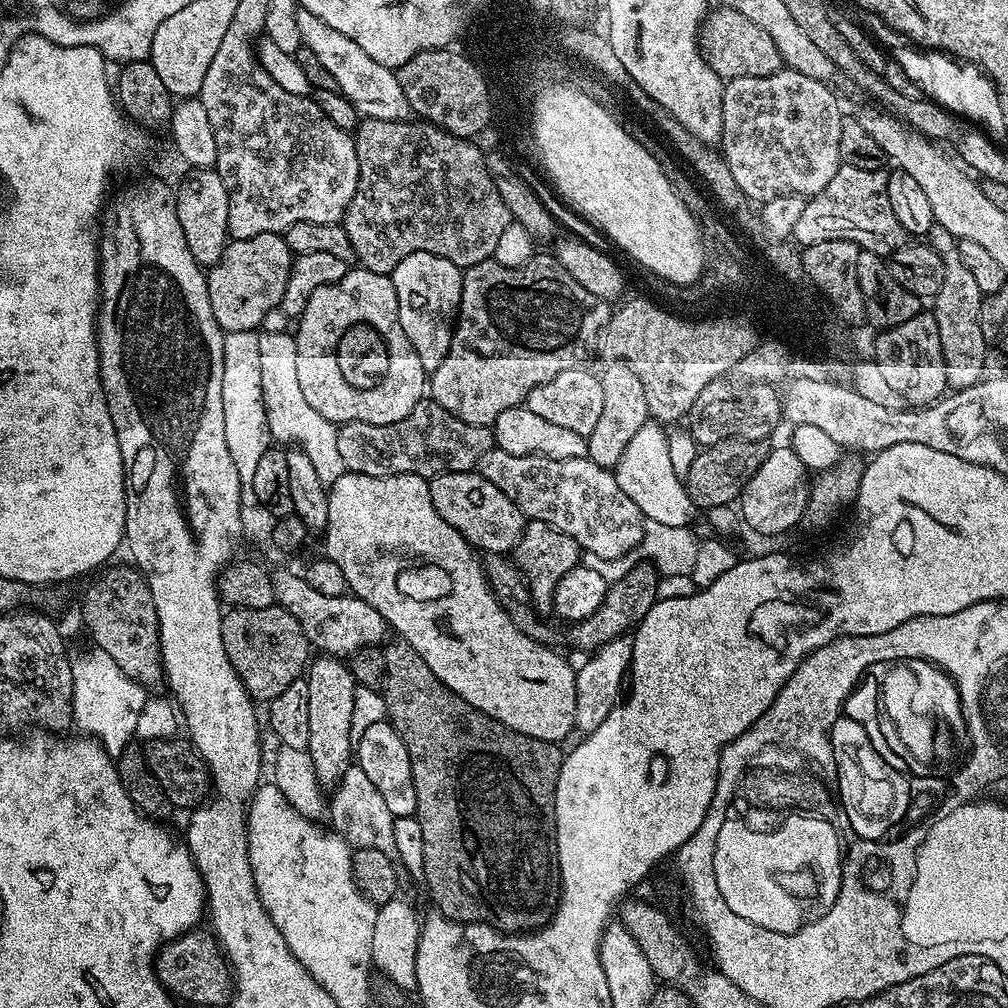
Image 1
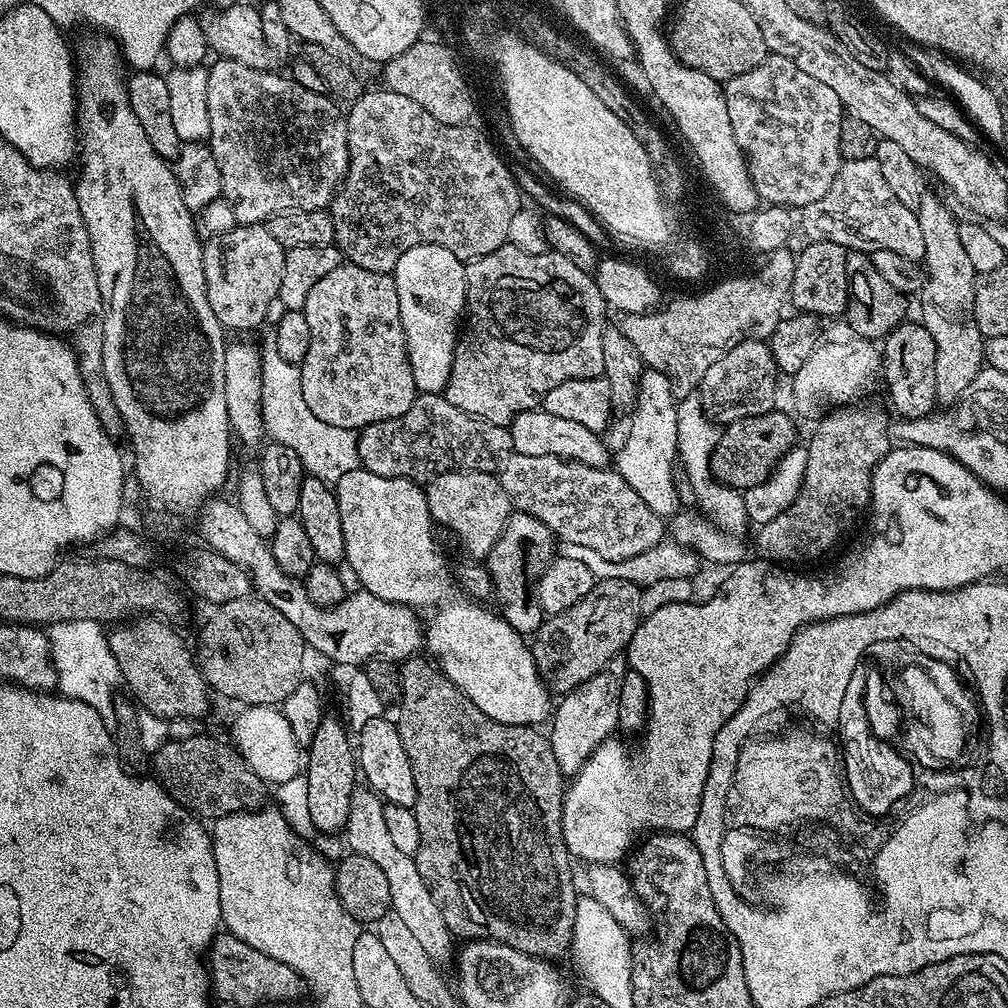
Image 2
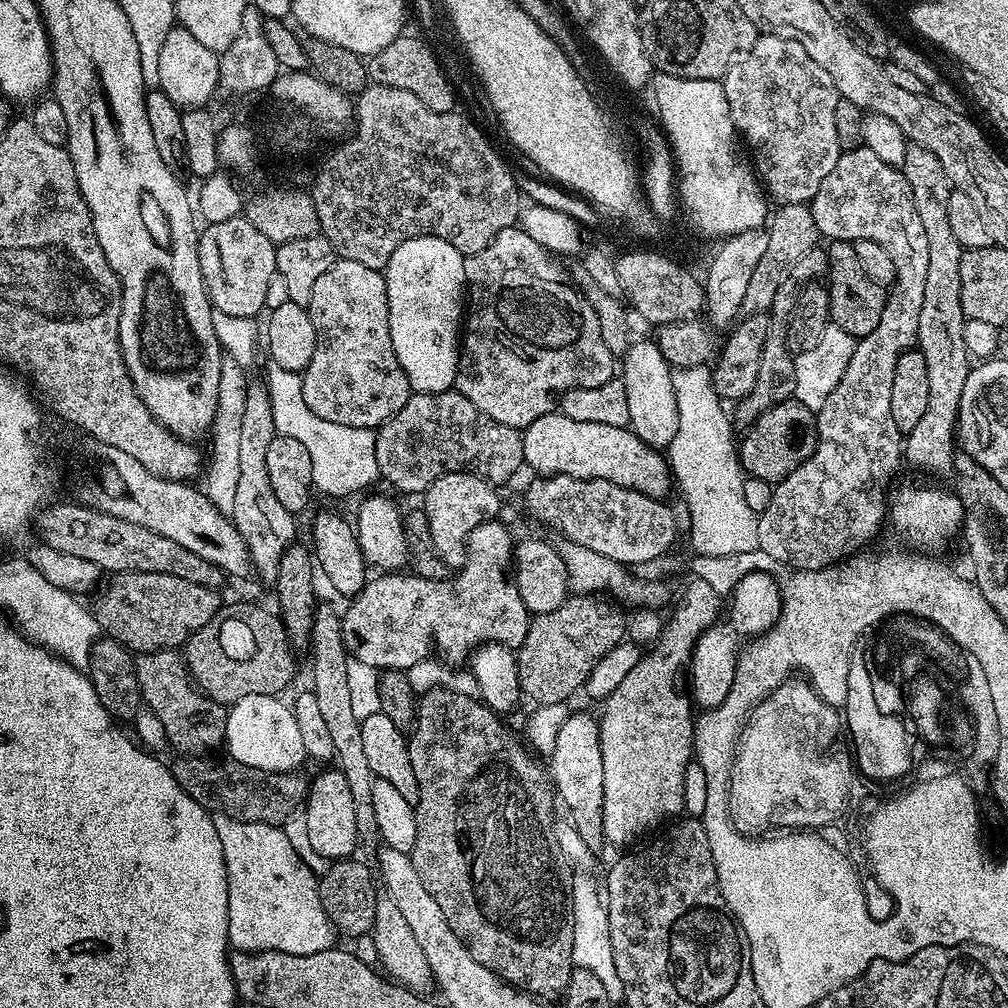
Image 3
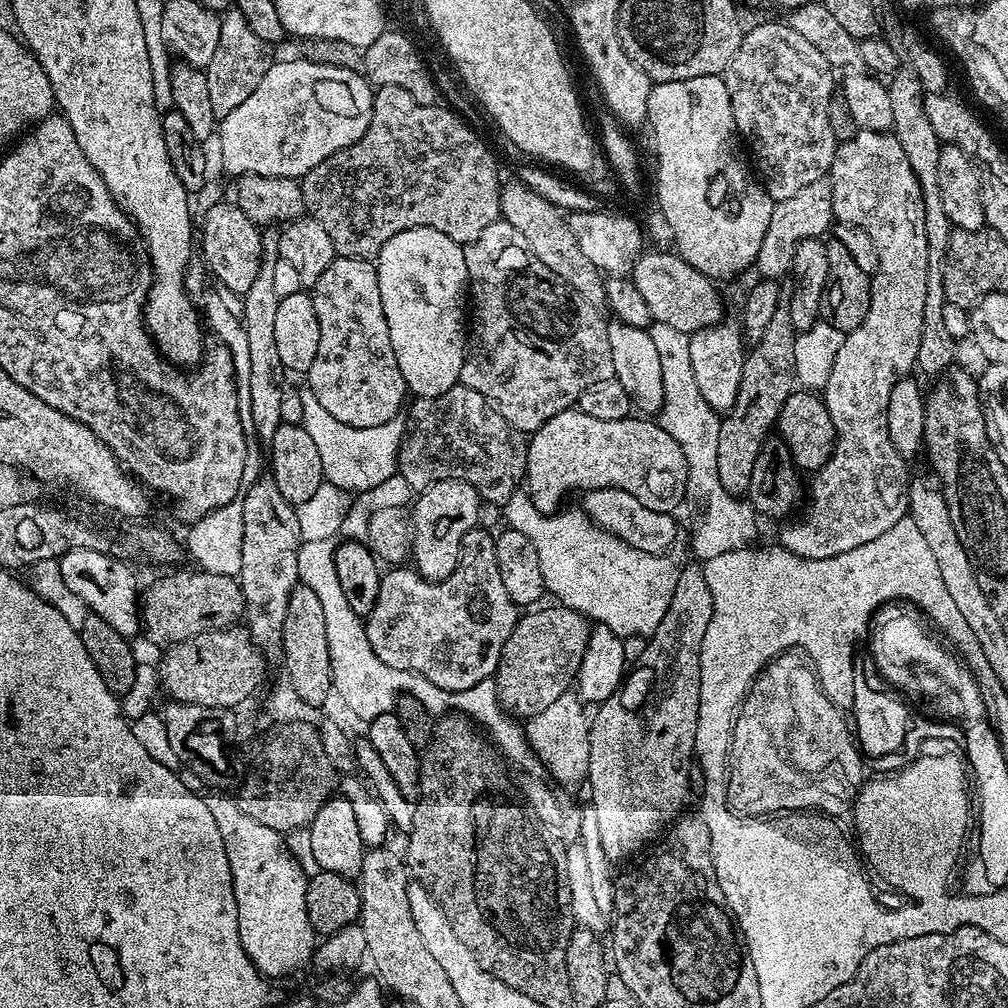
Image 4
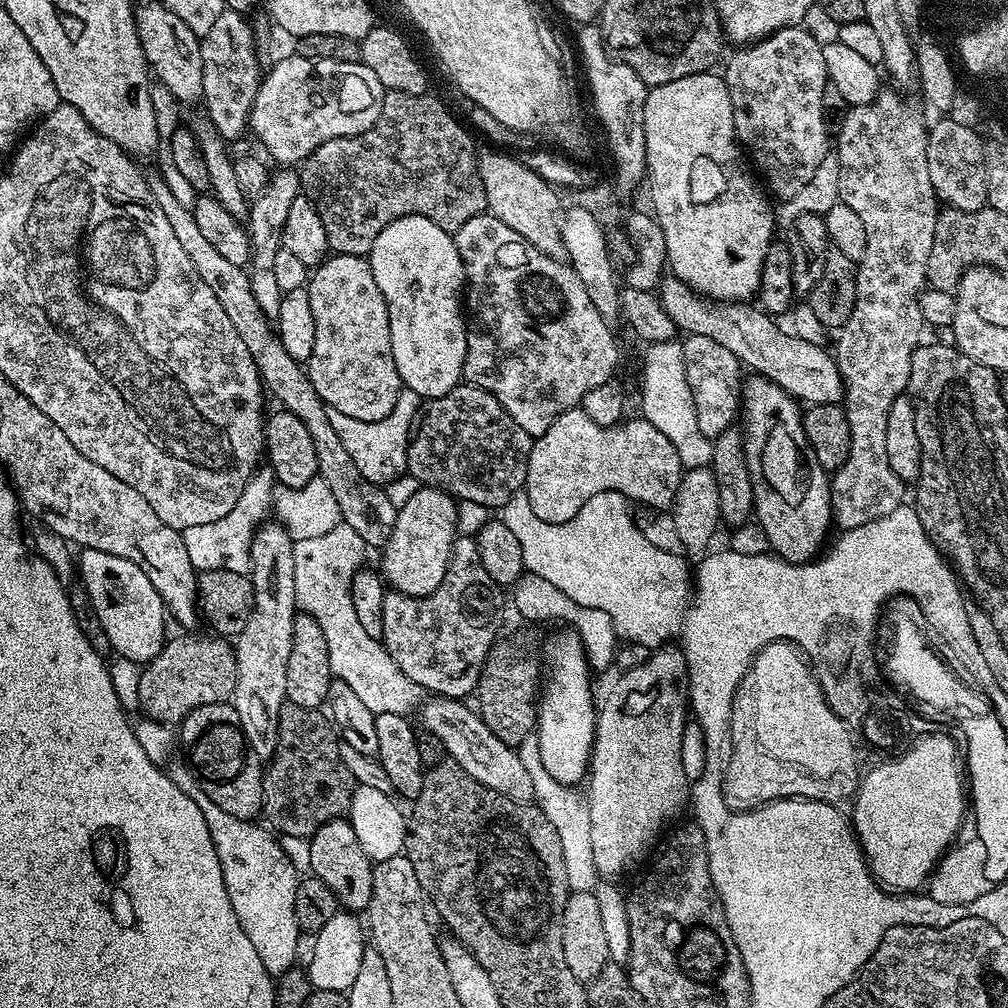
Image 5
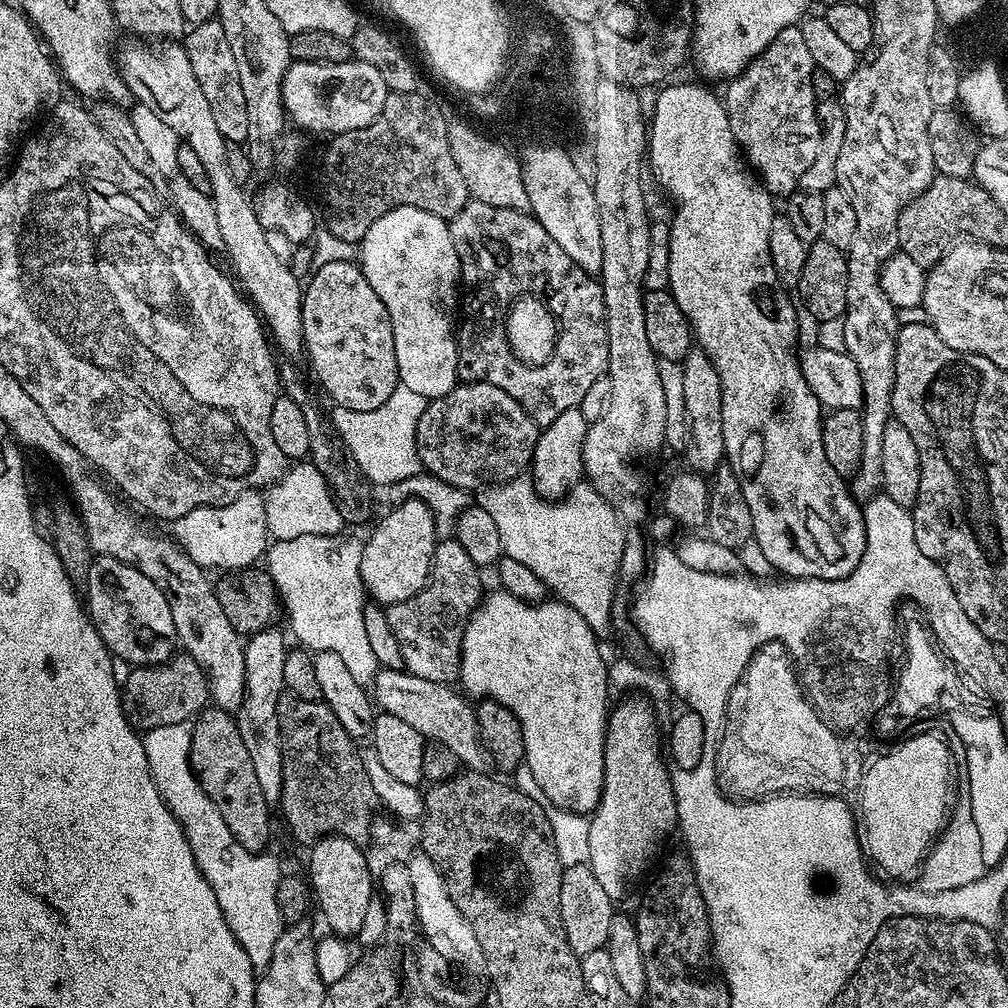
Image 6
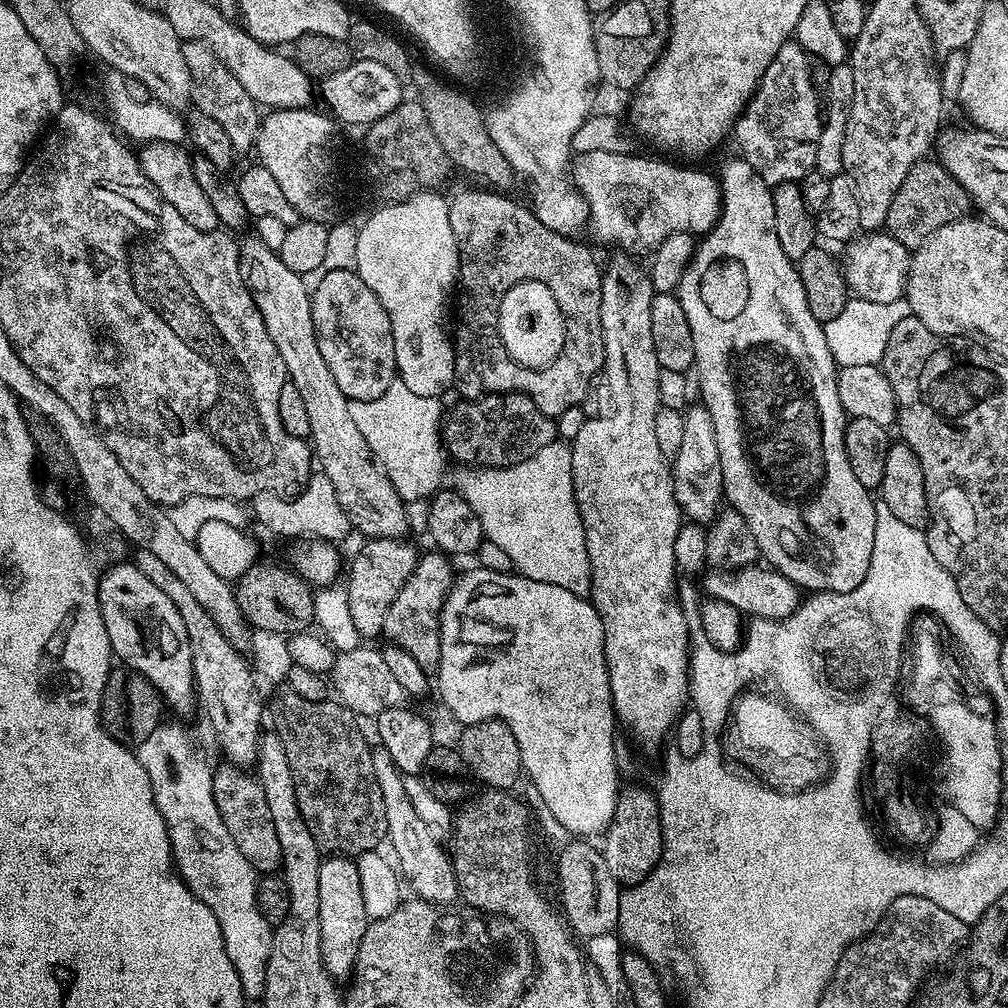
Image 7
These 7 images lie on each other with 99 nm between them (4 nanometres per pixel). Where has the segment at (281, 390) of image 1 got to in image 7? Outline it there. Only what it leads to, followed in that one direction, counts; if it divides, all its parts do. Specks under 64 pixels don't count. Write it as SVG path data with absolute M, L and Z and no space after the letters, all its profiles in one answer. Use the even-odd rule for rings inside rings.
M399 378L393 380L378 398L350 403L350 418L354 418L354 426L362 430L362 438L366 438L376 463L384 469L394 490L398 490L406 502L427 501L441 491L446 449L438 439L438 429L442 424L440 403L437 397L414 394Z

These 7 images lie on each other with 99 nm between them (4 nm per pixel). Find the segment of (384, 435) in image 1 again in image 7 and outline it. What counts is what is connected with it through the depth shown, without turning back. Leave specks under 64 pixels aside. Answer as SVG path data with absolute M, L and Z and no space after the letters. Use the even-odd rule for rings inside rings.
M523 392L489 394L478 400L464 400L442 420L442 443L447 455L468 466L505 468L522 462L551 440L557 439L553 417L542 414L531 396Z

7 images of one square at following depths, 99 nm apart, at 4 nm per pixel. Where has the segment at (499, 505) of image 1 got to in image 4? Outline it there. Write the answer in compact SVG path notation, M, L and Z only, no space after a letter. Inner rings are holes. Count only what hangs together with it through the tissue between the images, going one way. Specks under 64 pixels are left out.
M439 480L424 489L415 497L416 505L411 505L411 525L412 525L412 549L410 560L415 571L420 573L423 580L441 580L446 578L456 569L456 564L460 560L460 543L464 533L477 527L480 523L480 495L470 486L461 480Z

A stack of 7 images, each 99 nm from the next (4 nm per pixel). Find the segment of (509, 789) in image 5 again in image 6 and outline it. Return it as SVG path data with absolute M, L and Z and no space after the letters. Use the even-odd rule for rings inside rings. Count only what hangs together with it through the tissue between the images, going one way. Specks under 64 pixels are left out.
M380 668L375 684L374 704L380 712L389 712L394 714L394 718L402 718L402 722L414 726L414 730L418 730L425 741L442 742L442 746L447 746L465 769L489 771L490 757L480 738L475 707L471 703L468 705L469 701L452 684L426 682L426 678L418 678L412 672L399 668Z

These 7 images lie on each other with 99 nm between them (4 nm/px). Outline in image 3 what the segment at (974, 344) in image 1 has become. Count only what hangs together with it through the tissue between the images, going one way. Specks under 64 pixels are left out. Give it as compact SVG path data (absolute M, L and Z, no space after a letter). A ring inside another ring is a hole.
M909 143L906 158L902 165L906 182L910 182L910 190L914 194L914 210L918 210L918 219L922 222L922 230L926 230L926 246L930 250L930 263L926 269L926 295L922 297L922 314L918 318L918 334L916 344L922 358L926 358L926 375L930 381L930 399L918 426L907 433L904 440L903 459L912 468L921 468L929 472L929 477L940 478L943 472L951 473L954 468L954 457L958 452L958 421L960 418L960 403L962 402L962 386L966 386L966 378L970 371L970 355L967 345L963 342L963 326L966 321L962 310L962 258L965 249L960 247L958 238L954 238L946 208L954 191L948 181L946 170L942 170L942 162L930 154L930 150L919 148L918 145Z

